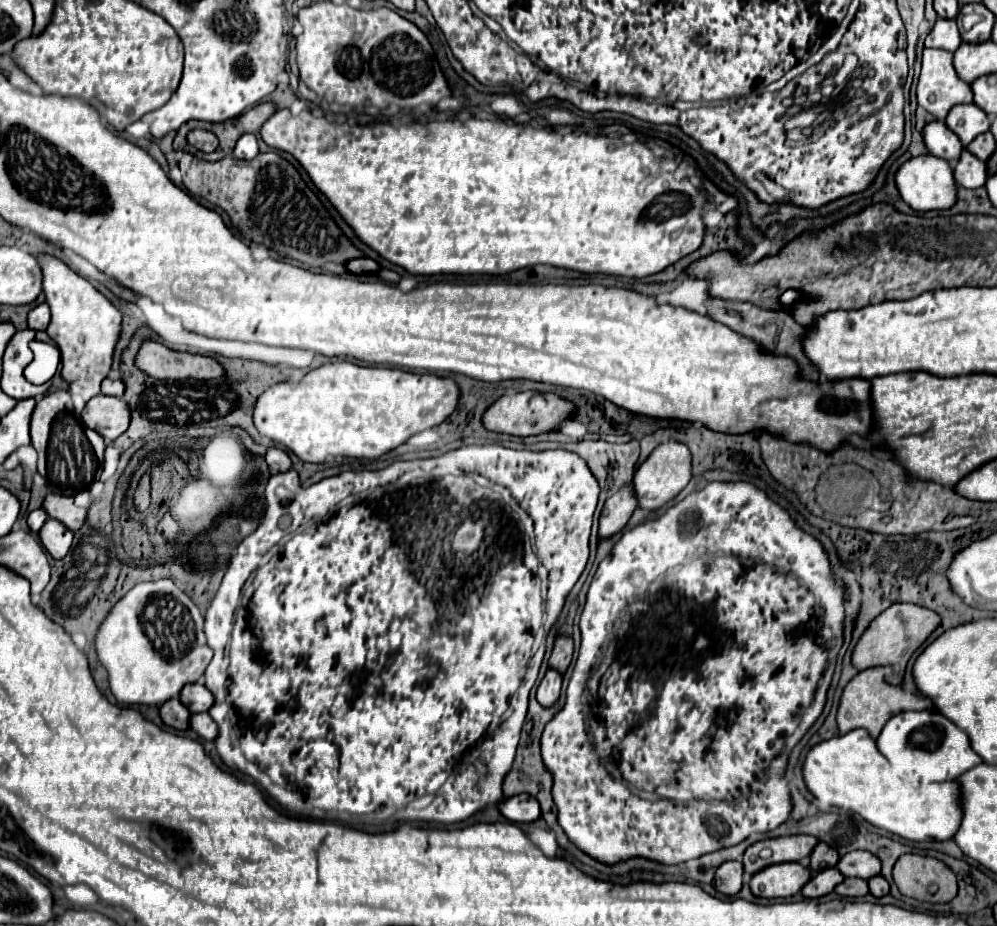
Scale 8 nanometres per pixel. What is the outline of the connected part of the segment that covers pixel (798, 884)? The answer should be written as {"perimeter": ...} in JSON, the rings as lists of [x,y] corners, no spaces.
{"perimeter":[[[778,863],[760,869],[750,879],[750,889],[756,897],[792,897],[812,877],[812,871],[802,863]]]}

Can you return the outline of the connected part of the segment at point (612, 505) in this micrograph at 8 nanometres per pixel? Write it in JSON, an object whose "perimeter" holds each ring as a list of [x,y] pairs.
{"perimeter":[[[630,483],[604,503],[600,523],[598,523],[598,539],[608,539],[620,533],[626,527],[634,509],[636,509],[636,499],[634,499],[632,483]]]}

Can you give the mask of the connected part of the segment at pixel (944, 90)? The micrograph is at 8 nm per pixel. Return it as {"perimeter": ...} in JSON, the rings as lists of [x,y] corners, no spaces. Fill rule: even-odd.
{"perimeter":[[[924,49],[918,79],[918,105],[944,121],[950,107],[972,101],[972,89],[954,71],[954,53],[944,49]]]}

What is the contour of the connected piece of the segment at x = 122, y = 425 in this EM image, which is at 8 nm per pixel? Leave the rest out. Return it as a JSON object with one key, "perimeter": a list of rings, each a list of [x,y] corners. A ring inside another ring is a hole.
{"perimeter":[[[96,395],[86,403],[82,411],[82,421],[86,427],[100,433],[106,441],[114,441],[128,429],[130,411],[126,403],[118,397]]]}

